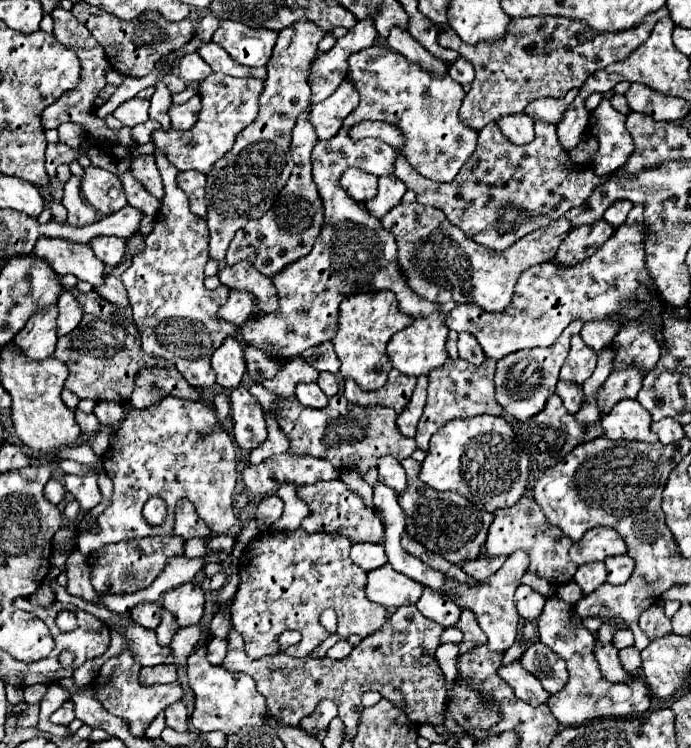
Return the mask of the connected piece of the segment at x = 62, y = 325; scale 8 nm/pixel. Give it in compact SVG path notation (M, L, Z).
M64 290L62 296L58 298L58 310L60 310L60 316L58 316L58 334L68 334L70 330L74 330L80 320L82 320L82 308L78 304L78 300L68 292Z

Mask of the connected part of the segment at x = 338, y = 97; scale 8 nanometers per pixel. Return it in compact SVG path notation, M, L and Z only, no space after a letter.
M344 80L328 100L316 104L310 112L310 122L314 124L318 138L320 140L334 138L344 118L352 112L354 106L358 106L358 102L360 102L358 90L354 88L354 84L350 84L350 80Z

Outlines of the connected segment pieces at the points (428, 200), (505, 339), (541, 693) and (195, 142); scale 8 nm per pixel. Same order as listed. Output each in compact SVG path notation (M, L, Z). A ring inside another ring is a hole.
M534 120L534 126L534 142L516 146L502 136L494 122L486 124L478 132L474 156L470 156L470 160L462 166L462 172L458 172L450 184L432 182L410 168L401 153L402 132L386 122L360 122L350 130L350 136L376 136L394 146L397 152L394 174L406 184L406 188L416 192L416 200L420 204L440 208L454 226L464 230L478 244L492 250L504 250L528 232L542 228L564 216L570 208L580 206L592 194L592 190L608 178L596 176L590 168L574 164L566 152L560 152L554 124L540 124L540 120Z
M640 204L630 210L628 222L630 220L638 224L622 224L590 258L570 268L560 268L554 260L528 268L518 278L512 302L502 312L482 312L476 304L456 306L454 312L446 316L446 326L454 332L470 332L488 358L500 360L524 348L546 348L554 344L572 320L604 320L614 316L616 310L632 298L654 298L656 284L648 276L644 264L646 226Z
M512 662L510 666L500 666L498 674L512 686L514 694L532 704L532 706L538 706L538 704L544 704L548 700L548 692L542 688L540 680L536 680L530 672L526 672L520 662Z
M214 72L200 84L202 112L198 124L190 132L180 130L158 130L152 138L156 148L164 148L168 152L168 160L178 170L198 170L208 174L212 164L222 158L232 146L236 136L254 122L258 114L258 96L262 92L262 80L256 78L230 78L226 74Z

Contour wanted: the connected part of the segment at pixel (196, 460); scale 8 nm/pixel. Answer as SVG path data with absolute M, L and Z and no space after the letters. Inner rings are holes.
M164 396L150 408L132 408L116 434L118 440L110 442L102 456L102 468L114 482L114 492L108 508L96 518L98 532L78 534L76 548L82 556L120 540L172 534L174 506L180 498L188 498L196 506L198 516L212 530L212 536L230 532L236 522L232 506L238 480L236 446L228 432L218 424L214 408L208 402ZM150 496L158 496L166 502L168 514L160 526L150 526L142 518L142 506Z

